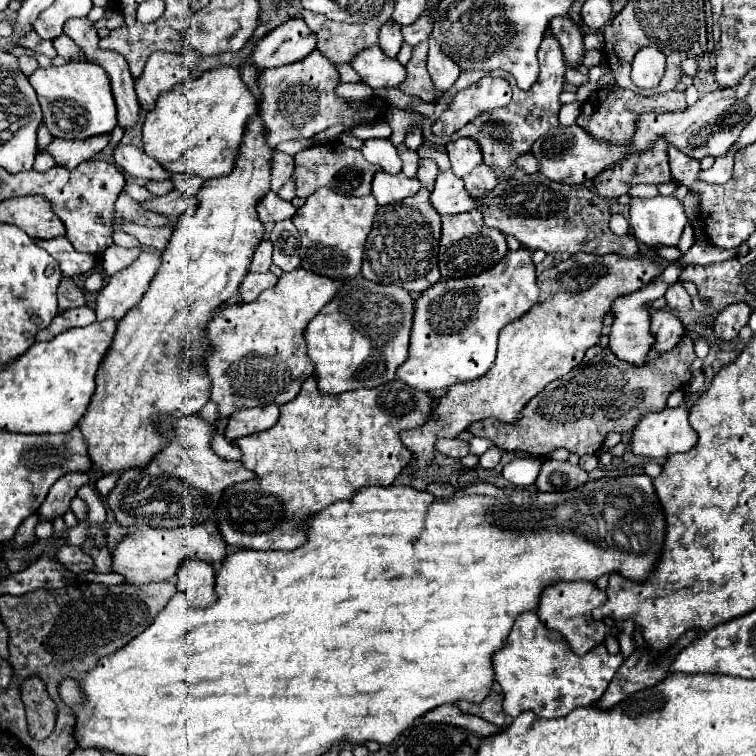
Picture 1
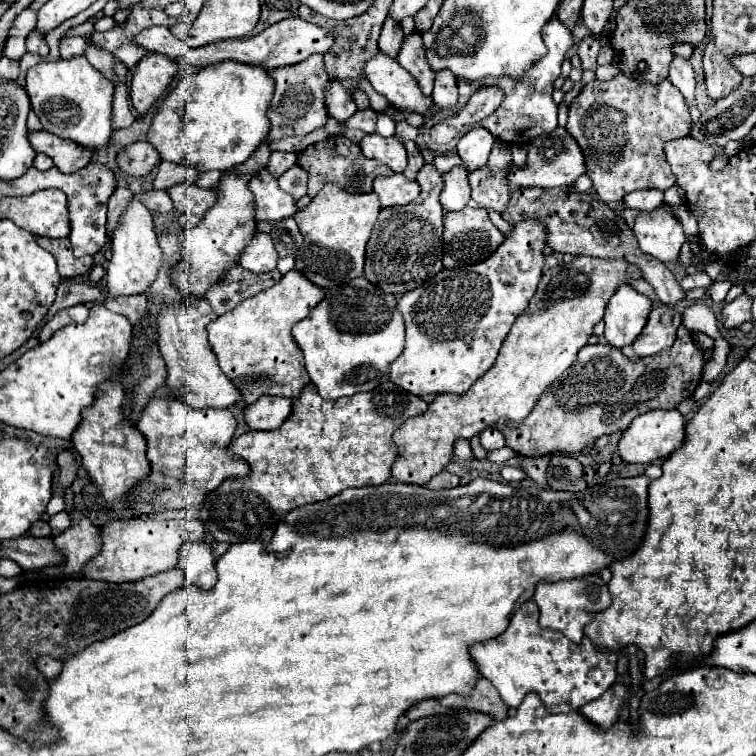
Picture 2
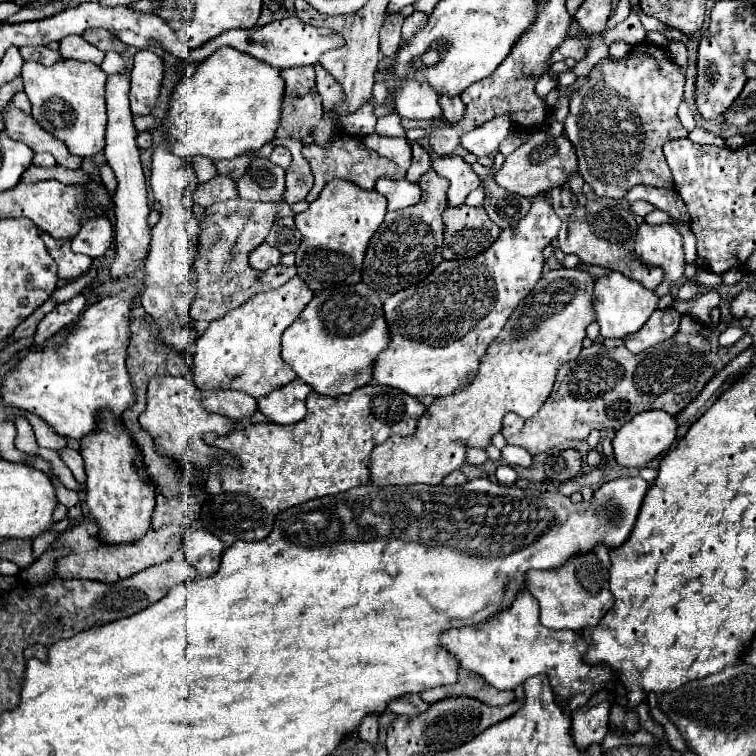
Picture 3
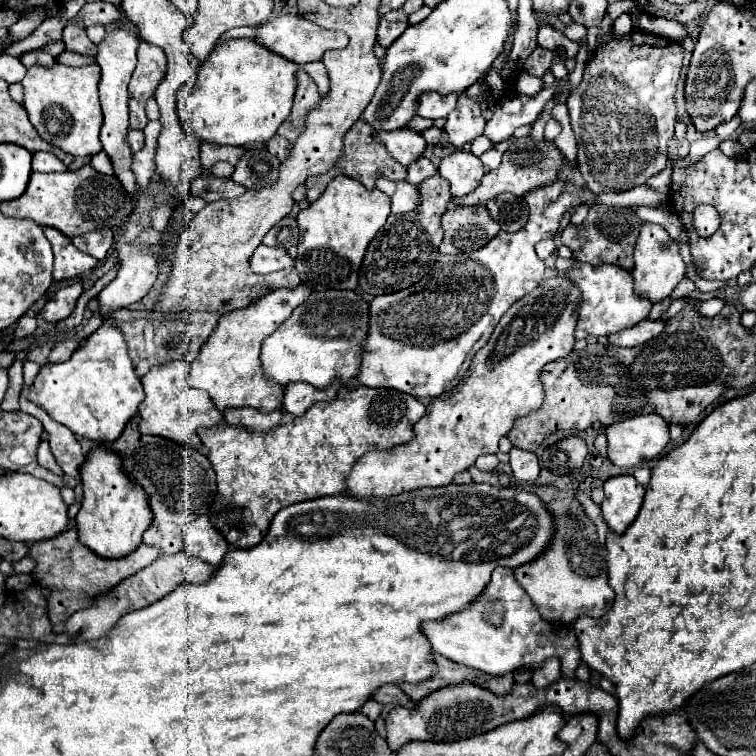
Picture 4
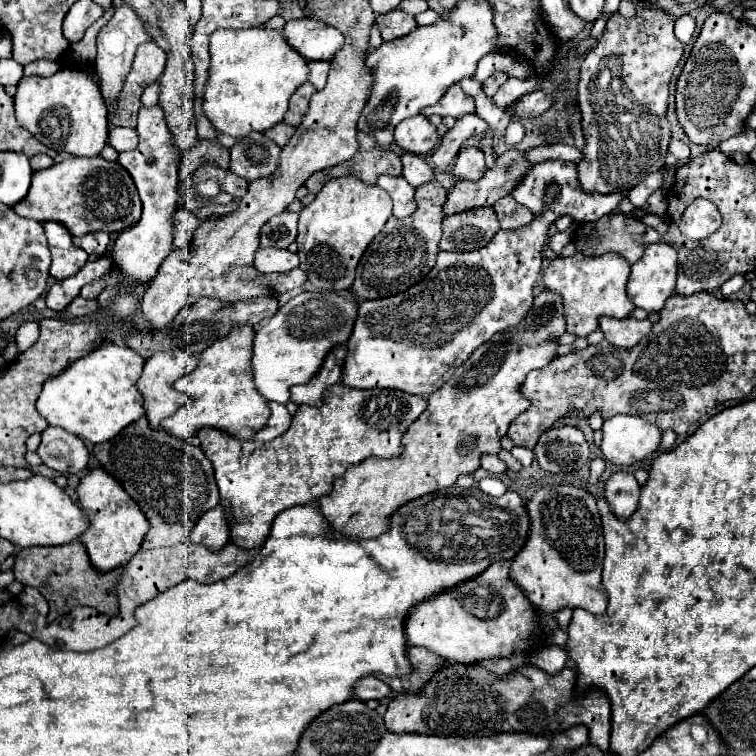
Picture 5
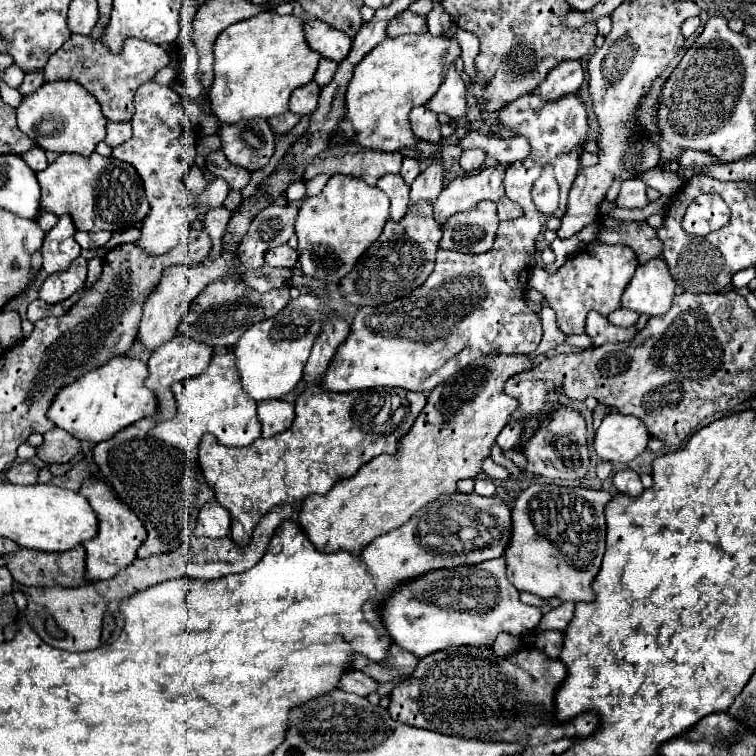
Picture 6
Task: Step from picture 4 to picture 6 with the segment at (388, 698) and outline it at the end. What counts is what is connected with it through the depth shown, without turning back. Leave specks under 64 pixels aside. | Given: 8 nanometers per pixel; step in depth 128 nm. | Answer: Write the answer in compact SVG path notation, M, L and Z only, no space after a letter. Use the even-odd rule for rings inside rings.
M346 670L338 680L338 688L342 688L344 692L366 696L378 688L378 682L360 670Z

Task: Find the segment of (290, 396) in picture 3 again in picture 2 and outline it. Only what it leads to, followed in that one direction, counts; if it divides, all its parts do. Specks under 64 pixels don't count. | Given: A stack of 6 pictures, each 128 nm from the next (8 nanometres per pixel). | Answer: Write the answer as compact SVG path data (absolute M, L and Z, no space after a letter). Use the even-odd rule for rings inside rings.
M260 396L254 404L246 406L244 418L252 430L274 430L292 416L294 398Z

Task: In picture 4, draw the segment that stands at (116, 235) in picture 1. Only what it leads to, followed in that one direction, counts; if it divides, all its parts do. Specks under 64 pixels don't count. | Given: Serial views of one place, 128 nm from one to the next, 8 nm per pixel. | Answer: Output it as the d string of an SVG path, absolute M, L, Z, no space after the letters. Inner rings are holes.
M98 152L96 156L92 156L90 164L92 164L98 172L102 172L102 174L114 174L114 172L112 172L112 162L110 162L110 158L108 158L106 152Z

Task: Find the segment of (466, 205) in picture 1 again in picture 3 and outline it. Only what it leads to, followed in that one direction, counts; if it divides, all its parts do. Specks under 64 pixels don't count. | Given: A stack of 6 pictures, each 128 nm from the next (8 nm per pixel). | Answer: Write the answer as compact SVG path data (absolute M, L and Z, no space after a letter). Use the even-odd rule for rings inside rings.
M444 156L436 158L432 162L432 168L450 180L448 188L448 204L450 206L460 206L464 204L466 196L480 186L480 178L474 174L472 166L464 162L462 156Z

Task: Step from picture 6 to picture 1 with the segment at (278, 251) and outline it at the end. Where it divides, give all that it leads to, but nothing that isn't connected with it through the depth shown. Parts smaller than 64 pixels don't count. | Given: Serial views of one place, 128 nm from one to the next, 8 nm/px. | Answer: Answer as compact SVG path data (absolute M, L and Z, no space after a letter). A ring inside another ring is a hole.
M262 240L260 246L254 252L252 264L250 264L250 272L268 272L268 268L272 266L272 242L270 240Z

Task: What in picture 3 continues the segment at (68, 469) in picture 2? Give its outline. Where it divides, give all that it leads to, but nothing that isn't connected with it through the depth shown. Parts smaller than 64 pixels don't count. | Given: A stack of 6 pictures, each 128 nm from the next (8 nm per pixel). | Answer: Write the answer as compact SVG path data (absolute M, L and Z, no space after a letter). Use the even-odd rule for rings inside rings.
M25 412L24 415L29 420L30 425L33 428L37 444L40 447L60 450L66 446L67 439L54 433L51 427L49 427L49 425L47 425L47 423L41 418L29 412Z

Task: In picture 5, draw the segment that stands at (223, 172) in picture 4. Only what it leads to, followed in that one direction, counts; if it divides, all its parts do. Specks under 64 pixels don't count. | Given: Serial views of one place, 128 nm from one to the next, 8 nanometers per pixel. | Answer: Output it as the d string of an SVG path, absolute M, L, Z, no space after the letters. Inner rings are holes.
M198 140L198 144L184 156L182 160L182 168L180 168L180 178L182 180L190 180L196 172L196 168L200 166L200 162L216 162L222 168L228 168L228 148L224 148L218 142L210 142L210 140Z

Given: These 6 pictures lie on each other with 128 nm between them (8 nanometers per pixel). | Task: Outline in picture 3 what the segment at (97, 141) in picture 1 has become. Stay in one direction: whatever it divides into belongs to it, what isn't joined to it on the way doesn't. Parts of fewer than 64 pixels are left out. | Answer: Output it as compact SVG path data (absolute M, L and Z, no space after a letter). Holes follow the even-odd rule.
M8 108L4 112L4 132L14 140L28 144L34 152L50 152L56 158L56 162L64 168L80 168L82 158L70 154L64 144L60 144L54 136L44 132L32 116L24 114L18 108Z

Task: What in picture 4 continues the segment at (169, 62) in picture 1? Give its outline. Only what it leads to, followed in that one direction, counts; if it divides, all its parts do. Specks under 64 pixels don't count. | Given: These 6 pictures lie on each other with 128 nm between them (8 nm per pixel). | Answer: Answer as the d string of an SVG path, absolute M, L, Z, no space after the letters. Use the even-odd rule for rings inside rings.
M142 42L138 48L138 66L132 74L130 80L130 128L142 130L144 124L148 122L144 114L144 104L146 100L154 94L156 86L162 82L166 74L166 54L162 48Z

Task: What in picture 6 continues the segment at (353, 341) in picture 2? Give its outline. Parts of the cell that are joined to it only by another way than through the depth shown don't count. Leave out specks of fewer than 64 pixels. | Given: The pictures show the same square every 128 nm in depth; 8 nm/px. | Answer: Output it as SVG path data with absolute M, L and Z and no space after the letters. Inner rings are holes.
M300 294L296 300L290 300L290 304L274 318L250 326L240 336L232 352L236 356L240 384L250 398L256 402L282 398L302 380L302 370L308 362L314 336L320 330L320 308L322 302L314 298L314 294Z

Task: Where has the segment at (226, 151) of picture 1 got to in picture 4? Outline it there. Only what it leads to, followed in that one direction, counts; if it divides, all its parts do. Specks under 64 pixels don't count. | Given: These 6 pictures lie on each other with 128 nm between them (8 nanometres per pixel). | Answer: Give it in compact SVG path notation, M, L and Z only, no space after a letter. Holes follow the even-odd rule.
M232 38L218 44L200 66L194 88L182 94L188 112L184 128L200 142L230 146L266 142L290 114L298 68L252 38Z

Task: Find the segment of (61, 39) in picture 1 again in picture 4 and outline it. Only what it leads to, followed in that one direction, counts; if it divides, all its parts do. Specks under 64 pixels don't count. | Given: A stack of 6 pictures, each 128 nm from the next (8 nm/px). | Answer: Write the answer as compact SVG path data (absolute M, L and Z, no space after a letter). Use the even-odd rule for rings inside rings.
M72 22L64 28L64 34L62 34L62 40L66 44L66 50L72 50L72 52L80 52L80 54L88 54L88 56L94 56L96 54L96 46L94 42L88 40L86 32L84 32L84 26L78 24L78 22Z

